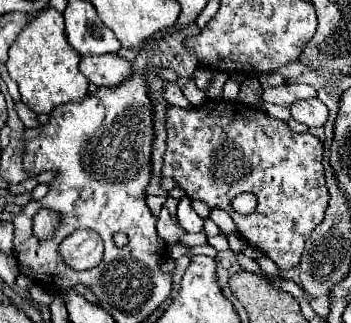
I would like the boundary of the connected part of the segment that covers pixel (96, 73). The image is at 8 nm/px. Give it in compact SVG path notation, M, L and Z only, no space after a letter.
M116 53L110 55L88 55L82 57L78 69L82 75L86 75L86 79L90 83L94 83L96 87L118 87L122 85L122 81L126 81L126 77L130 77L130 63L122 57L118 57Z

